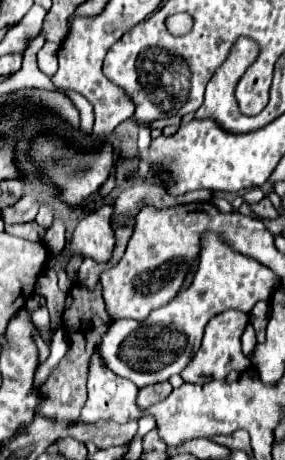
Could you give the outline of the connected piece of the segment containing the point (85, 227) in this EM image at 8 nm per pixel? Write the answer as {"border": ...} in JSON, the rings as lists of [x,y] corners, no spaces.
{"border":[[[99,206],[89,212],[75,228],[71,240],[55,256],[53,270],[59,276],[61,290],[67,294],[73,282],[67,278],[65,266],[73,256],[93,258],[95,262],[109,262],[115,248],[115,228],[113,228],[113,206]]]}

